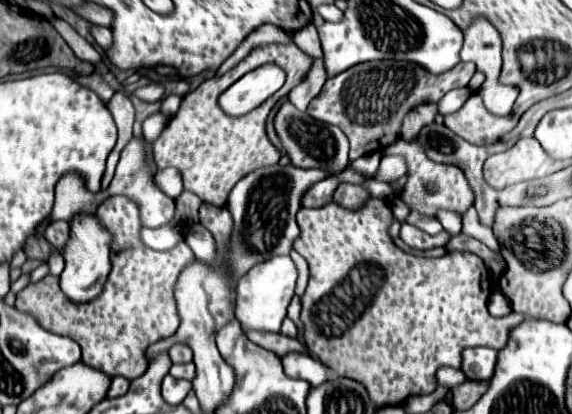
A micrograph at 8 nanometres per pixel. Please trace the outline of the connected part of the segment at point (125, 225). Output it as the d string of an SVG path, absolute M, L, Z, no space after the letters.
M126 196L106 198L96 218L102 228L112 234L112 272L104 284L102 294L94 302L70 304L52 276L42 278L36 284L28 284L16 296L16 308L34 316L42 328L76 340L82 348L82 362L90 368L104 372L110 378L124 376L134 380L148 368L146 348L158 340L170 338L178 326L180 316L174 298L174 286L180 272L194 262L194 254L186 240L178 242L172 250L156 252L140 240L140 208Z

